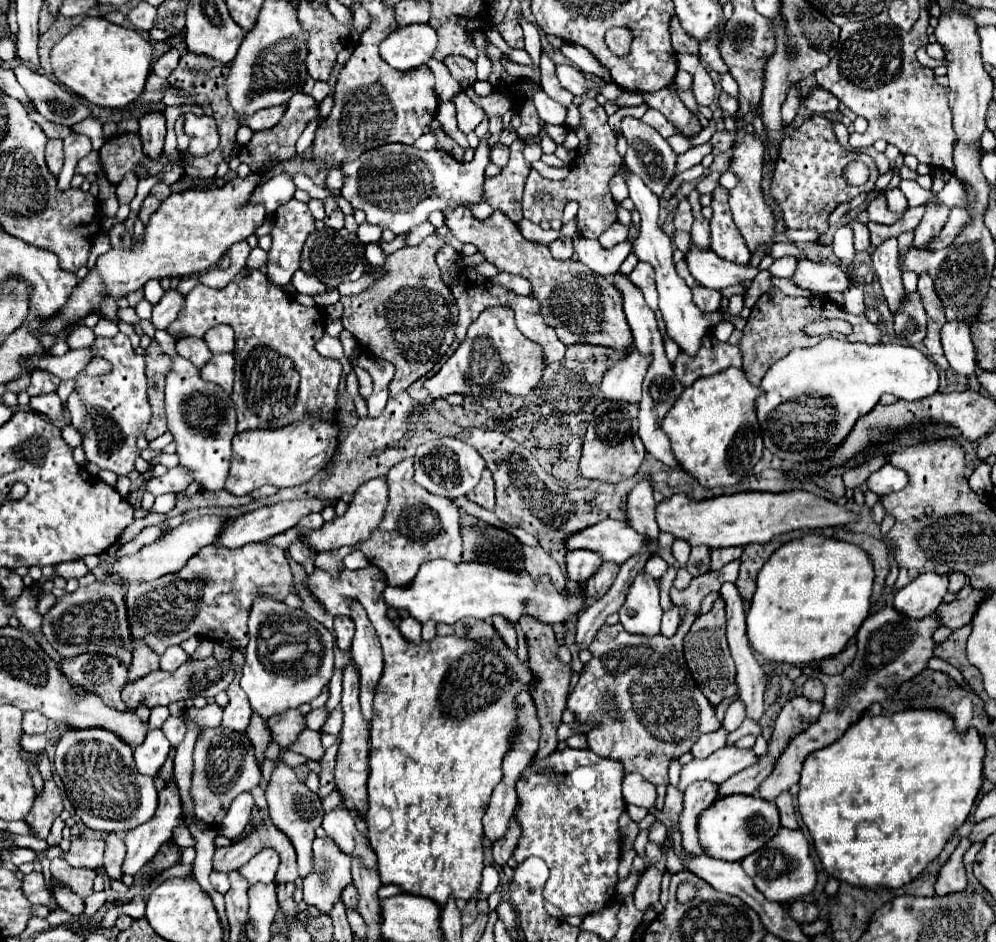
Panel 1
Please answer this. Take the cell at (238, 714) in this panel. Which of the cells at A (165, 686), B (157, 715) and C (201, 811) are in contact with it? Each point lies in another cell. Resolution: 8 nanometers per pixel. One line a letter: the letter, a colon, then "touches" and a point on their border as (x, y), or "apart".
A: touches (232, 679)
B: apart
C: touches (232, 728)

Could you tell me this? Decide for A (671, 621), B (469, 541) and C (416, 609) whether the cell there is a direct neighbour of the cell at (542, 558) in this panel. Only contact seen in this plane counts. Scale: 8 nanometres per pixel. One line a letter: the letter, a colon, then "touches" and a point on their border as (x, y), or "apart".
A: apart
B: touches (521, 557)
C: touches (549, 577)

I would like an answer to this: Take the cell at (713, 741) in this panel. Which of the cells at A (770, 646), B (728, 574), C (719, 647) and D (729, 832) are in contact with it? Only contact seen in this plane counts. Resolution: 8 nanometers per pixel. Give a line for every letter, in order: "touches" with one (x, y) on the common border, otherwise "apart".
A: apart
B: touches (703, 734)
C: apart
D: apart

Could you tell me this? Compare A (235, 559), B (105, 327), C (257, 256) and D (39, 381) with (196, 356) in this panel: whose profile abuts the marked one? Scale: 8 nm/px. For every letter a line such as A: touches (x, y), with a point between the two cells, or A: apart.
A: apart
B: apart
C: apart
D: apart

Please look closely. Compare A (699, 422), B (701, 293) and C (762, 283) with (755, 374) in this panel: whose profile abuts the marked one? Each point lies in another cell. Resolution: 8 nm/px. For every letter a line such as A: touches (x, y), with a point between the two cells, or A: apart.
A: touches (749, 378)
B: apart
C: touches (760, 296)

